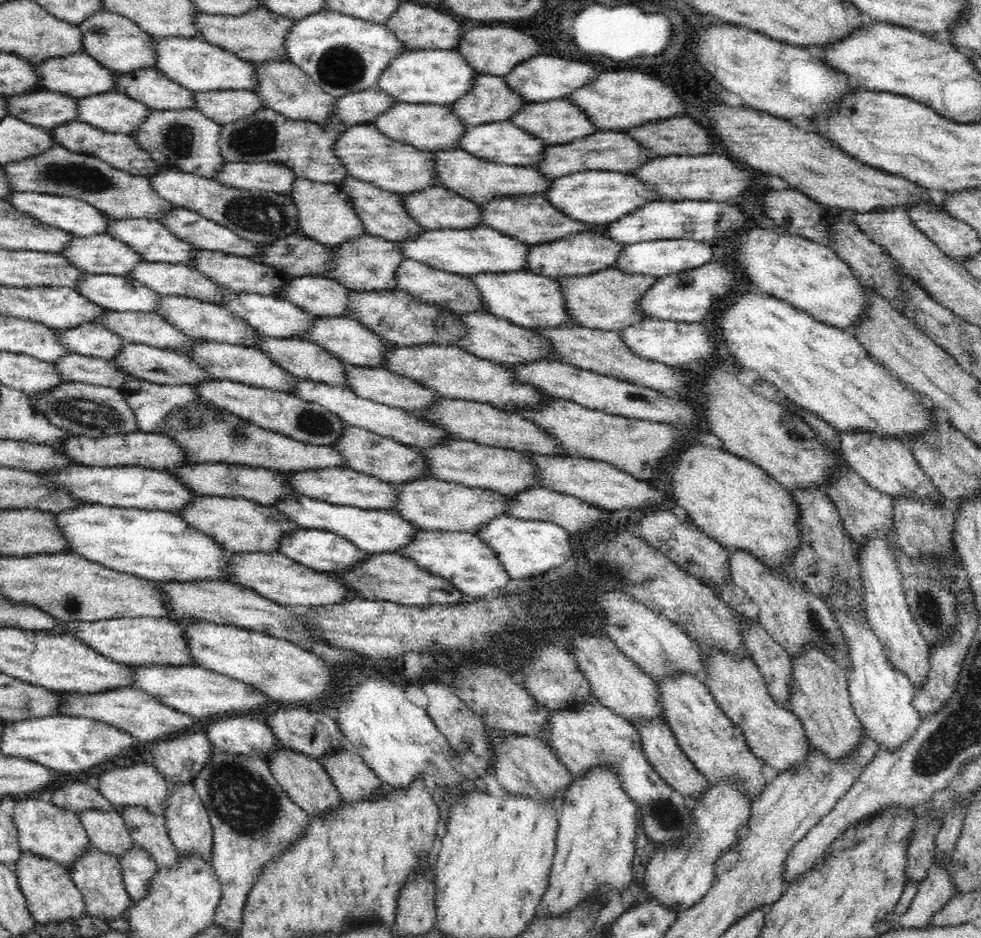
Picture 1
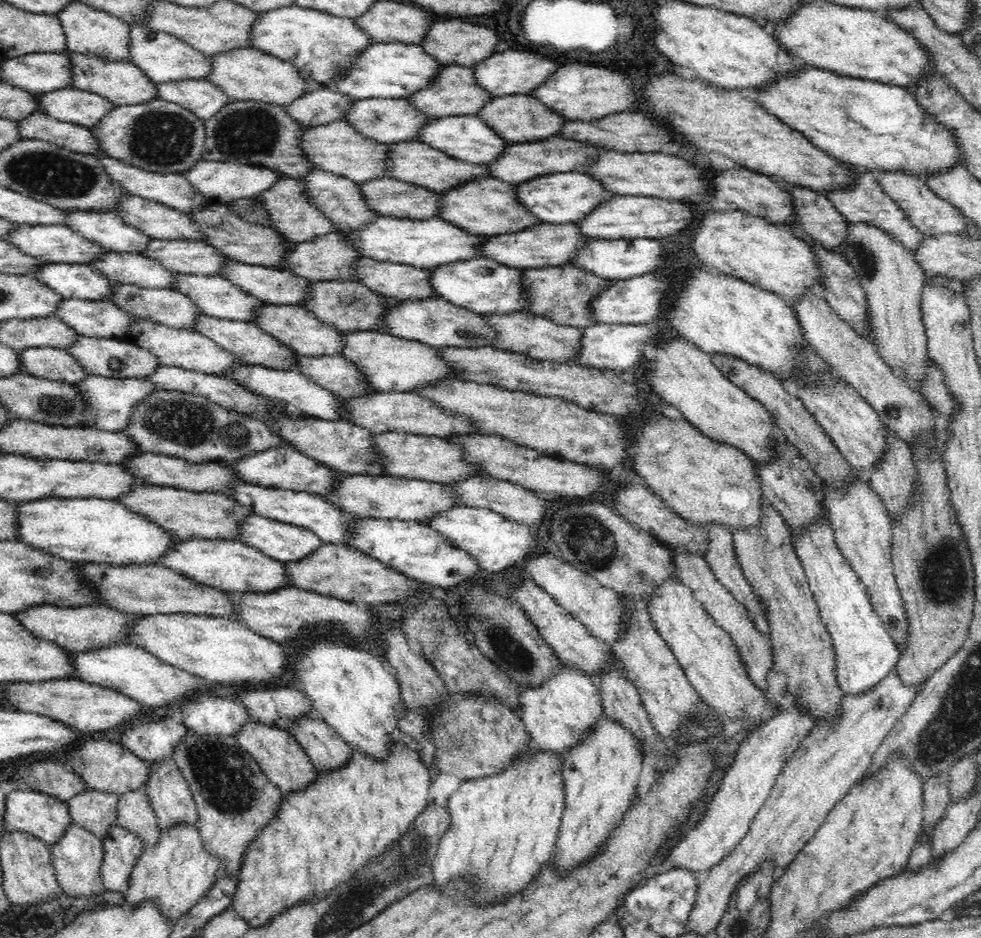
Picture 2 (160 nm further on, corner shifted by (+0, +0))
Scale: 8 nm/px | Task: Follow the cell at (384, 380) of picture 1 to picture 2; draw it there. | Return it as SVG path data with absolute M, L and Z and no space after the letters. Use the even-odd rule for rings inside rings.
M340 353L322 356L298 355L295 358L294 371L304 374L304 377L342 400L376 394L364 374Z

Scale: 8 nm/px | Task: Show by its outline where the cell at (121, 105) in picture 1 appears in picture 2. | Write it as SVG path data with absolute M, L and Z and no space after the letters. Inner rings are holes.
M70 87L35 95L35 98L39 113L84 127L98 124L101 118L116 106L97 93Z

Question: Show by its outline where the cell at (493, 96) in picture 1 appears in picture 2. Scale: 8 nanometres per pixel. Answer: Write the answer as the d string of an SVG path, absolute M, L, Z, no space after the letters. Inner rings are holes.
M443 65L437 72L435 79L407 96L407 101L429 118L454 115L475 115L490 99L495 96L484 90L474 78L470 67L460 65Z

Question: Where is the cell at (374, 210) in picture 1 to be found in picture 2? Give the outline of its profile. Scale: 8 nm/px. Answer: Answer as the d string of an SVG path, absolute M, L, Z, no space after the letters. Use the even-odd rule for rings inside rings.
M312 169L308 171L306 178L297 178L298 183L302 183L309 196L309 201L320 209L334 224L338 227L348 229L359 229L362 225L379 217L380 214L371 208L368 208L364 195L359 190L359 184L347 180L342 176L331 174L322 169Z

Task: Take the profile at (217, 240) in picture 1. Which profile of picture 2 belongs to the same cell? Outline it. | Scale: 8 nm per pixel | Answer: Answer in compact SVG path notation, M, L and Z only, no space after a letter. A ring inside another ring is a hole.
M124 193L114 211L128 226L154 239L205 240L188 213L155 200Z

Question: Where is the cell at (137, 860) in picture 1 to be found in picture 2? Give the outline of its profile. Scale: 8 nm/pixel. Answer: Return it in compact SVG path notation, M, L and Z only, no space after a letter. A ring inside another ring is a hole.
M114 823L101 839L104 846L102 879L106 891L120 892L125 898L132 868L144 852L143 840L134 832Z

